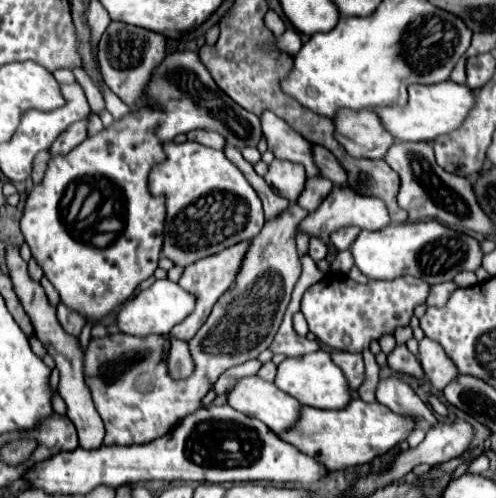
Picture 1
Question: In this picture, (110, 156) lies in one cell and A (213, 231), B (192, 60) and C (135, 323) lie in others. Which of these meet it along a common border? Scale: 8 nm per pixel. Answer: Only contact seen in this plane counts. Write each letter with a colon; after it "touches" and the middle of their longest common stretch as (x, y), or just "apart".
A: touches (159, 195)
B: touches (160, 120)
C: touches (127, 299)

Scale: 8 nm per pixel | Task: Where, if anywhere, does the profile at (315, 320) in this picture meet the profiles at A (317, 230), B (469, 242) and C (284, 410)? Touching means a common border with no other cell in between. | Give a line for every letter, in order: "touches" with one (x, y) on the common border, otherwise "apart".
A: apart
B: touches (402, 276)
C: apart

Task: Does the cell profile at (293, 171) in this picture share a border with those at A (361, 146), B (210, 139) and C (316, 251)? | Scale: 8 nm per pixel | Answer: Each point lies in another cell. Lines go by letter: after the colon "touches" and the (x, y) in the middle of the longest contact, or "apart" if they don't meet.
A: apart
B: apart
C: apart

